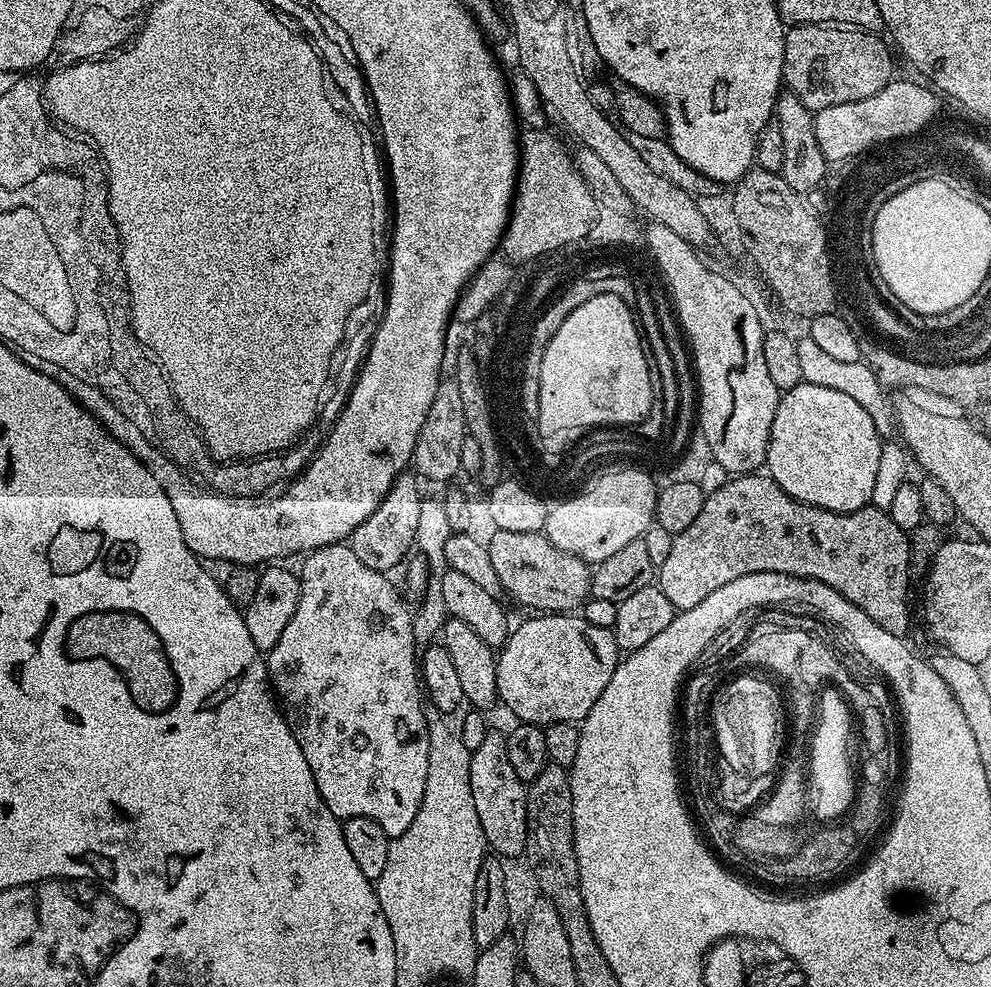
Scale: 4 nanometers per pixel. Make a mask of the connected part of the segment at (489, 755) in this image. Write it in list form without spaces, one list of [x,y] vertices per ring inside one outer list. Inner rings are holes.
[[[488,731],[483,743],[472,752],[470,794],[474,794],[474,810],[478,810],[478,822],[482,822],[485,845],[501,858],[523,856],[528,833],[528,790],[518,774],[514,774],[514,765],[510,763],[510,754],[506,751],[506,735],[503,731]]]

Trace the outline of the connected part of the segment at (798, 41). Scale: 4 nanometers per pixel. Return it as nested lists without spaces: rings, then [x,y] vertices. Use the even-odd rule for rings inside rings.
[[[791,25],[784,34],[784,84],[787,91],[795,94],[806,107],[813,110],[842,102],[858,102],[858,98],[870,98],[870,94],[878,94],[878,90],[882,90],[882,86],[886,86],[894,76],[889,45],[885,44],[871,31],[851,26]]]

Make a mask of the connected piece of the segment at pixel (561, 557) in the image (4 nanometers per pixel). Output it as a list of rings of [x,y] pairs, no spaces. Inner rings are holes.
[[[496,530],[491,533],[492,537],[487,537],[486,543],[488,546],[488,553],[490,554],[490,562],[494,565],[494,574],[498,578],[501,589],[505,593],[509,592],[514,599],[520,604],[525,604],[526,607],[532,608],[528,610],[535,610],[540,614],[572,614],[577,611],[583,605],[584,601],[589,599],[590,589],[592,587],[592,573],[589,565],[585,564],[583,560],[580,560],[574,554],[566,554],[562,550],[558,550],[558,546],[554,546],[548,540],[547,536],[539,532],[531,532],[530,534],[514,534],[510,530]]]

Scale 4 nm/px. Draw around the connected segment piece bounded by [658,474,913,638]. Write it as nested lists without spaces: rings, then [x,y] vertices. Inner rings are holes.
[[[767,474],[733,475],[726,480],[721,489],[705,495],[702,514],[698,514],[698,518],[694,518],[694,522],[690,522],[690,526],[686,526],[686,530],[673,535],[670,554],[667,556],[666,562],[662,562],[658,566],[658,586],[662,590],[662,594],[666,594],[666,598],[670,598],[670,602],[677,610],[683,610],[690,606],[698,606],[698,602],[702,602],[702,598],[706,598],[712,591],[726,586],[726,582],[734,582],[734,578],[742,578],[742,574],[777,572],[791,576],[805,576],[810,580],[826,582],[826,586],[838,590],[838,594],[842,594],[850,602],[854,602],[854,606],[866,610],[866,614],[870,614],[870,618],[874,618],[874,622],[878,622],[878,626],[882,626],[882,630],[890,630],[890,634],[901,638],[907,637],[908,627],[912,624],[912,612],[908,609],[908,564],[913,563],[910,536],[895,524],[894,518],[890,518],[883,507],[876,507],[859,508],[853,512],[822,510],[818,506],[810,506],[790,498],[790,494],[786,494],[786,490],[782,490],[782,486],[778,486],[778,482],[774,482],[772,477]]]

